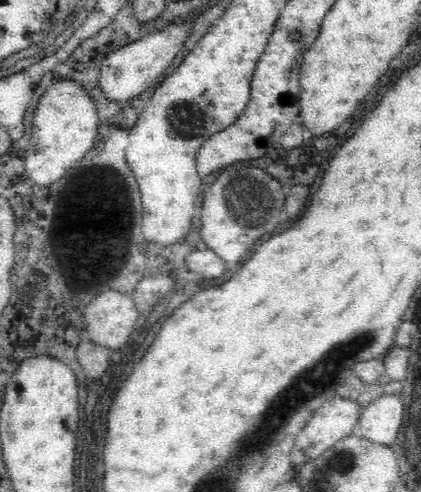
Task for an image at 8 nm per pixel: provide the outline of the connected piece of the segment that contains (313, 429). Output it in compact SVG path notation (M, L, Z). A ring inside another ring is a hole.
M334 396L322 403L307 420L302 432L296 438L296 444L292 448L292 462L295 467L309 460L318 458L325 450L334 446L342 438L356 433L356 427L359 422L359 416L362 408L352 400Z

